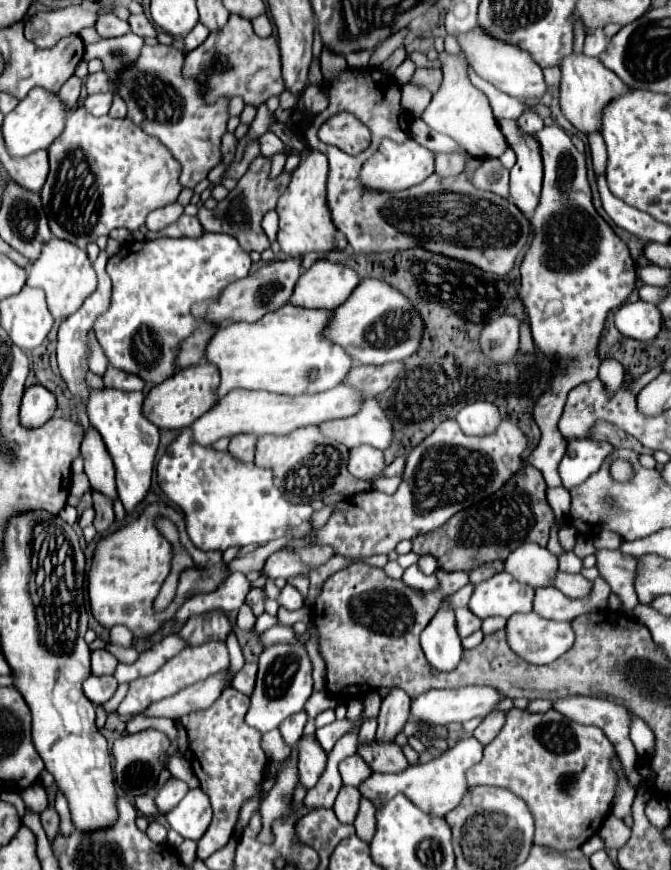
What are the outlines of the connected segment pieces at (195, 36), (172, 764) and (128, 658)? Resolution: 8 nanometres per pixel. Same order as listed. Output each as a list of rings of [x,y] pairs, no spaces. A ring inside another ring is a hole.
[[[197,23],[197,25],[193,27],[193,31],[185,37],[185,49],[187,49],[187,51],[193,51],[195,47],[199,47],[199,45],[207,39],[207,35],[209,35],[209,29],[207,29],[203,23]]]
[[[173,755],[169,759],[169,771],[173,777],[185,781],[189,787],[199,787],[199,779],[195,777],[195,773],[191,773],[191,765],[187,765],[187,761],[179,755]]]
[[[107,645],[107,649],[121,661],[121,663],[133,663],[137,659],[137,651],[133,647],[129,649],[123,649],[123,647],[117,647],[117,645]]]

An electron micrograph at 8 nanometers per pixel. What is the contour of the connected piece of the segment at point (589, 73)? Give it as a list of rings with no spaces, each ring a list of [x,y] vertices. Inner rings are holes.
[[[569,55],[561,61],[561,93],[559,93],[559,107],[561,113],[567,117],[567,121],[571,121],[571,125],[585,133],[597,133],[601,129],[601,111],[607,103],[619,99],[623,93],[631,91],[631,87],[627,87],[613,71],[605,69],[595,57],[587,57],[587,55]]]

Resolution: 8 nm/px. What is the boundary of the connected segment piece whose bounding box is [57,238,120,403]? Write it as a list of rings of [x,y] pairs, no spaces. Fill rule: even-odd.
[[[109,238],[107,242],[107,247],[104,251],[99,254],[99,259],[93,263],[95,271],[97,271],[97,289],[83,301],[83,305],[79,307],[77,313],[73,313],[71,317],[67,317],[61,327],[59,327],[59,343],[57,343],[57,363],[59,363],[59,371],[63,375],[63,381],[69,385],[71,393],[73,395],[81,395],[83,401],[87,403],[87,397],[89,397],[89,387],[85,383],[85,371],[87,371],[87,331],[93,327],[97,315],[101,315],[107,307],[109,307],[109,299],[111,299],[111,279],[107,277],[105,268],[108,260],[116,255],[120,250],[120,244]]]

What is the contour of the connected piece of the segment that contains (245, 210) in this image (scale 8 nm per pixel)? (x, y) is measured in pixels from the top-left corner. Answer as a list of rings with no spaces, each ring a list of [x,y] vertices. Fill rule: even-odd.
[[[259,155],[247,169],[247,173],[239,179],[237,187],[233,191],[227,193],[225,199],[221,199],[215,209],[207,209],[207,207],[201,207],[199,209],[199,215],[197,219],[201,221],[203,229],[205,231],[213,231],[213,233],[229,233],[231,237],[235,237],[239,241],[239,245],[245,249],[245,251],[265,251],[271,247],[263,227],[261,227],[261,219],[267,211],[275,209],[279,197],[283,195],[283,191],[287,189],[285,181],[283,179],[271,179],[269,177],[269,169],[271,169],[271,163],[267,157]]]

